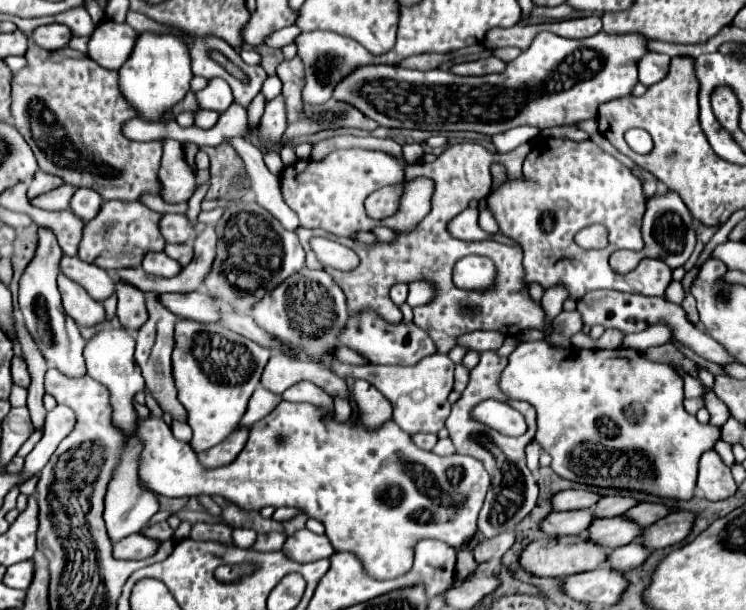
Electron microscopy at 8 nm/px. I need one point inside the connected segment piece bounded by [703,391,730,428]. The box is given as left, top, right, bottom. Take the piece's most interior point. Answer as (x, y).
(719, 412)

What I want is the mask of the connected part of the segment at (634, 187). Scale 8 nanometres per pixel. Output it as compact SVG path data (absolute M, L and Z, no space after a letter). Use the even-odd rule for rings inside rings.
M553 137L543 139L543 145L531 149L525 157L521 179L503 183L487 199L501 233L519 241L523 247L525 283L535 281L541 283L543 289L561 283L573 299L581 299L593 289L615 289L647 297L661 297L665 293L671 283L671 269L663 261L641 259L641 263L625 275L609 267L609 255L613 251L643 249L641 219L645 203L647 197L643 195L641 181L613 155L605 153L593 141L577 143ZM595 223L607 227L609 245L605 249L581 249L573 241L575 233Z

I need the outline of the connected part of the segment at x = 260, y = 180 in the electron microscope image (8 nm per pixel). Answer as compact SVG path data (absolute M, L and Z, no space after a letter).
M233 139L229 143L237 149L241 159L245 161L245 171L249 175L251 189L255 193L257 203L261 203L267 211L271 211L289 231L297 231L301 227L299 219L285 205L283 195L279 191L279 179L265 167L263 153L257 147L253 147L249 141L245 141L245 139Z

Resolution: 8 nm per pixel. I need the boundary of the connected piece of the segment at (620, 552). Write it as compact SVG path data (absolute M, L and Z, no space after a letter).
M629 543L623 545L621 549L615 549L609 555L607 565L613 565L613 569L623 569L623 571L631 571L637 569L639 565L643 565L649 557L649 549L645 549L641 543Z

